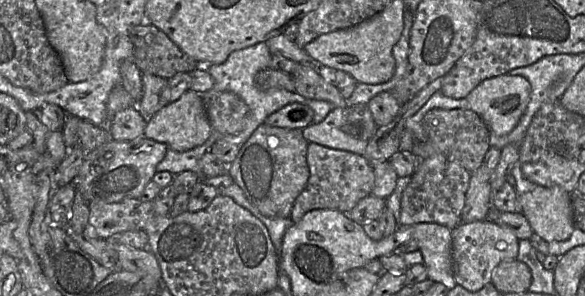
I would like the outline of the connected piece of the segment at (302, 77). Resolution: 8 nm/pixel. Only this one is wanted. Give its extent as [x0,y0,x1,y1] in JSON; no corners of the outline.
[290,64,347,108]

